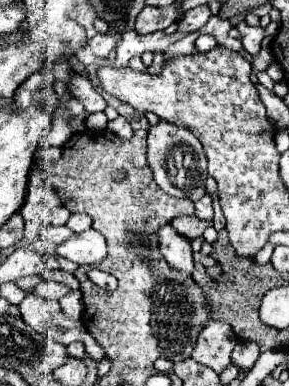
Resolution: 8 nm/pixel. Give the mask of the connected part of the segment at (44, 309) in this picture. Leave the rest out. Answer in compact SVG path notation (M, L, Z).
M29 293L19 303L21 317L27 325L31 325L37 333L59 341L83 341L87 347L87 355L93 357L97 363L105 357L103 347L99 347L93 337L87 333L81 321L71 321L61 313L57 301L49 301L39 297L37 293Z

